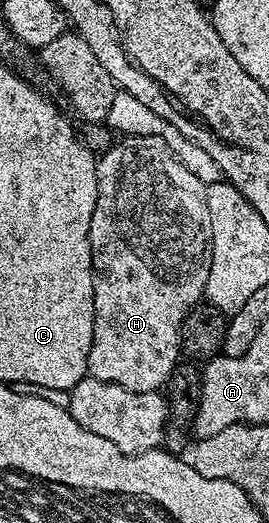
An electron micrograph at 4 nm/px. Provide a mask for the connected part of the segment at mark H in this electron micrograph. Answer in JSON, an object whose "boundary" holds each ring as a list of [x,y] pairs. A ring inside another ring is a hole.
{"boundary":[[[154,136],[118,139],[112,148],[100,153],[97,162],[97,197],[89,237],[95,330],[91,338],[88,375],[136,392],[164,389],[179,363],[183,318],[205,295],[212,258],[206,184],[199,182],[199,178],[175,158],[167,142]]]}

